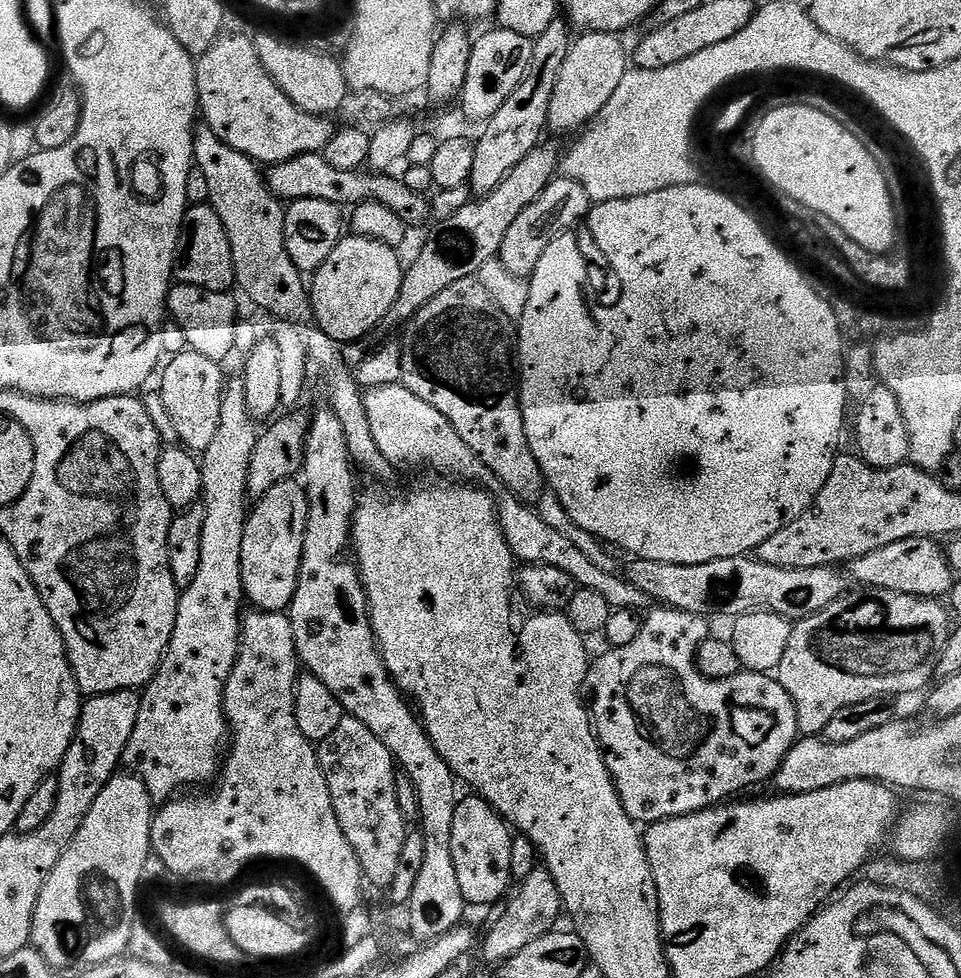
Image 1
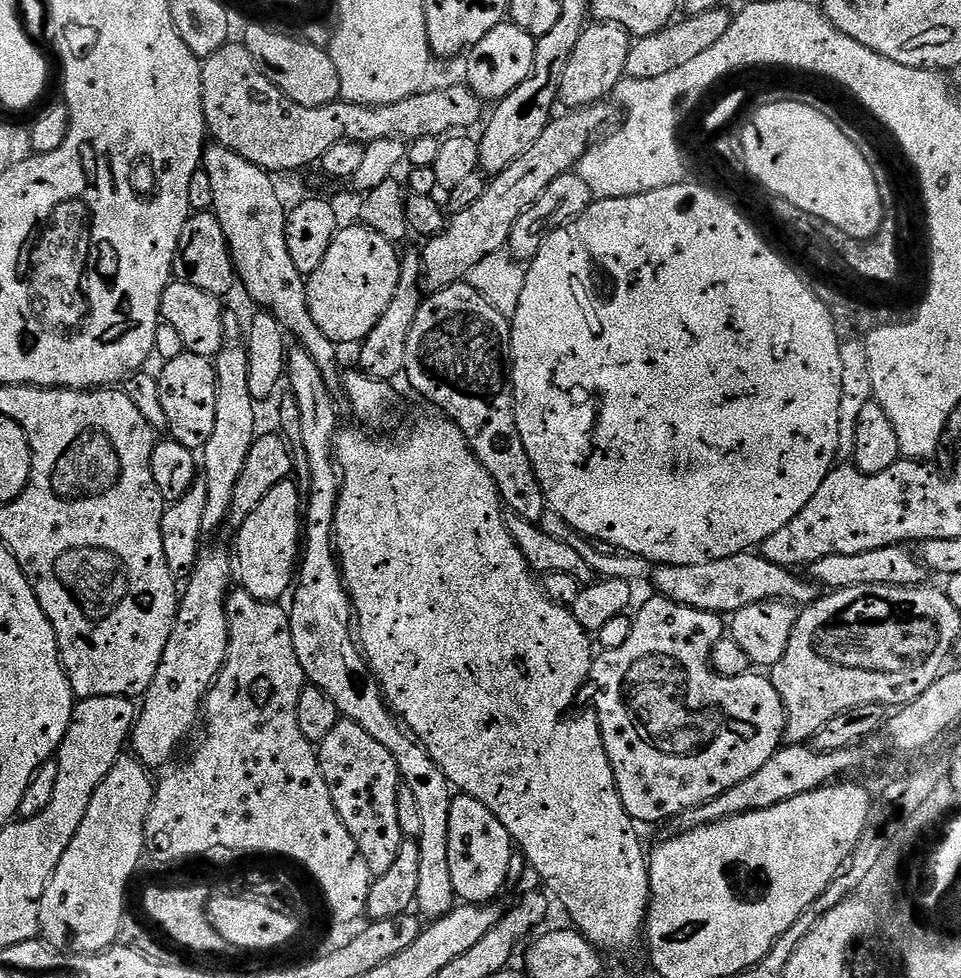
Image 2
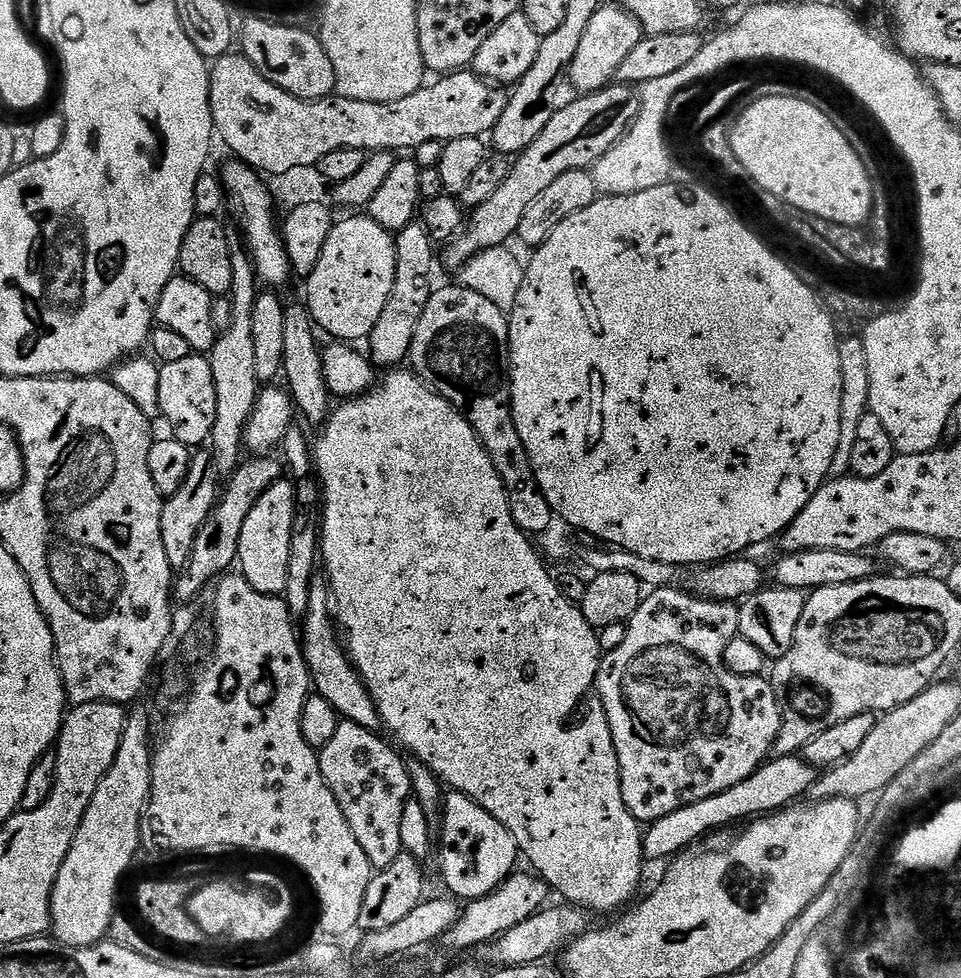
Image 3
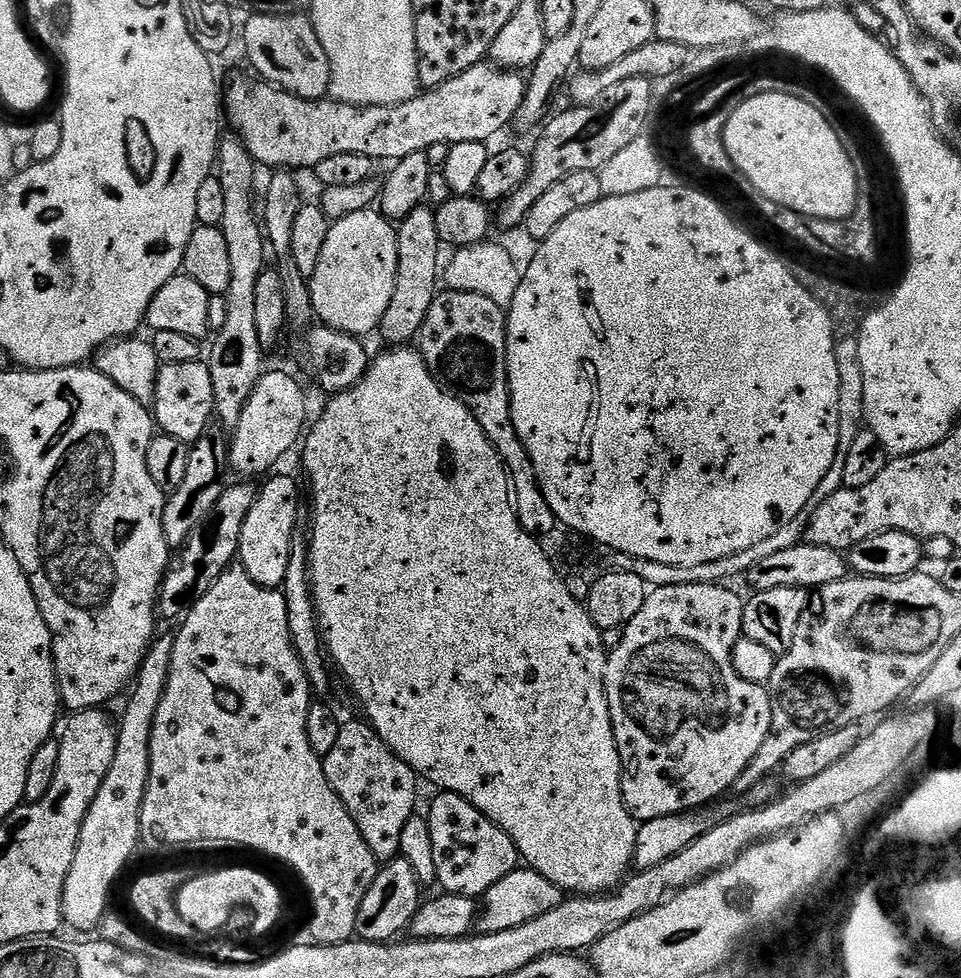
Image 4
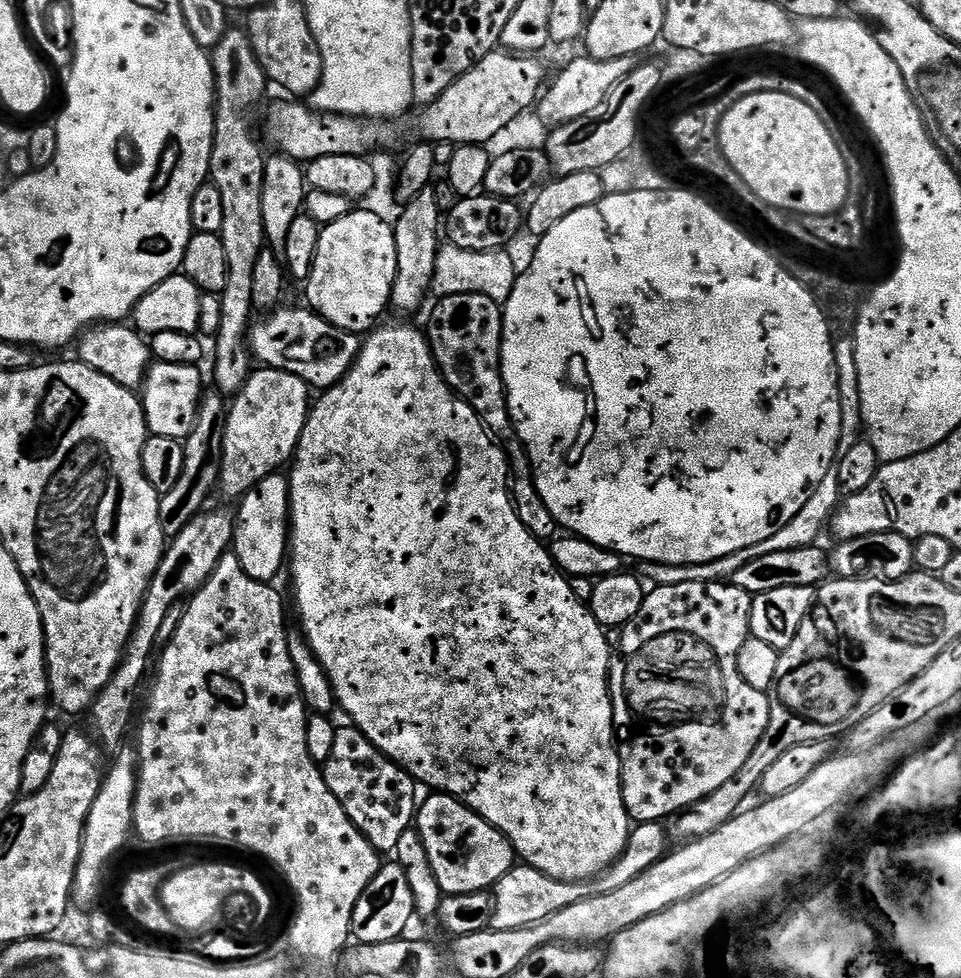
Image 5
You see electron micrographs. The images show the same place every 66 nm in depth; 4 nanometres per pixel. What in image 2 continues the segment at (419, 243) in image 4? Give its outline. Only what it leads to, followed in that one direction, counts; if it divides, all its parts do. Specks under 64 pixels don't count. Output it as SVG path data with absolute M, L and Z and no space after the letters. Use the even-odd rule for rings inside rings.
M416 251L407 252L401 257L399 282L396 287L394 298L390 306L383 312L382 318L374 330L359 345L360 364L359 371L364 372L370 378L378 378L389 382L395 381L396 375L404 372L406 362L406 342L410 342L410 329L414 326L414 318L420 305L423 303L423 295L420 296L423 279L423 257Z

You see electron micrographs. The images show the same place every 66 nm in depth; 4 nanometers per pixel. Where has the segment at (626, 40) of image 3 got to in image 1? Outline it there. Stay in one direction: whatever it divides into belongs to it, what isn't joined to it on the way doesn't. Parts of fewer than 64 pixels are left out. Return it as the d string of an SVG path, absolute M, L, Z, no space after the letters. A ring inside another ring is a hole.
M585 32L577 35L571 50L562 62L562 74L558 74L558 86L554 86L554 98L550 98L548 128L556 132L576 132L592 123L610 102L610 94L618 90L618 82L630 67L630 52L624 49L619 35L610 32Z

